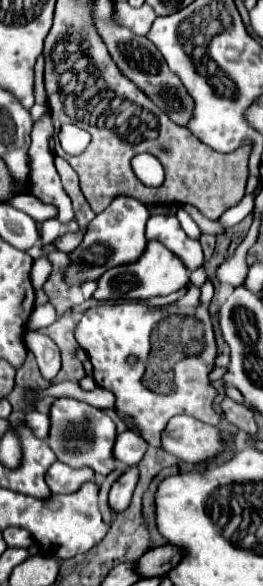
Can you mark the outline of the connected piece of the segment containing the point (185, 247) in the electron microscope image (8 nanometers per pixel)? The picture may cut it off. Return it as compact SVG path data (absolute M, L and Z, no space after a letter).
M154 214L146 222L146 238L160 240L166 248L170 248L176 256L182 258L188 270L196 270L202 262L200 242L186 236L180 228L178 218L172 214Z

